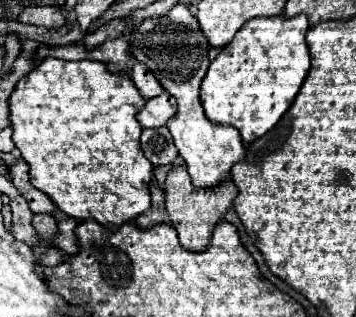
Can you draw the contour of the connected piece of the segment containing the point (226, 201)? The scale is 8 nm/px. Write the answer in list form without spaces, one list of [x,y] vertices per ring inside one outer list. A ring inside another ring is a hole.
[[[184,164],[170,168],[168,178],[164,182],[164,192],[166,192],[166,210],[170,214],[172,226],[178,230],[180,244],[186,250],[200,250],[200,252],[208,246],[216,222],[224,216],[224,212],[232,206],[232,200],[236,198],[236,186],[230,178],[226,182],[216,184],[214,188],[194,188]]]

